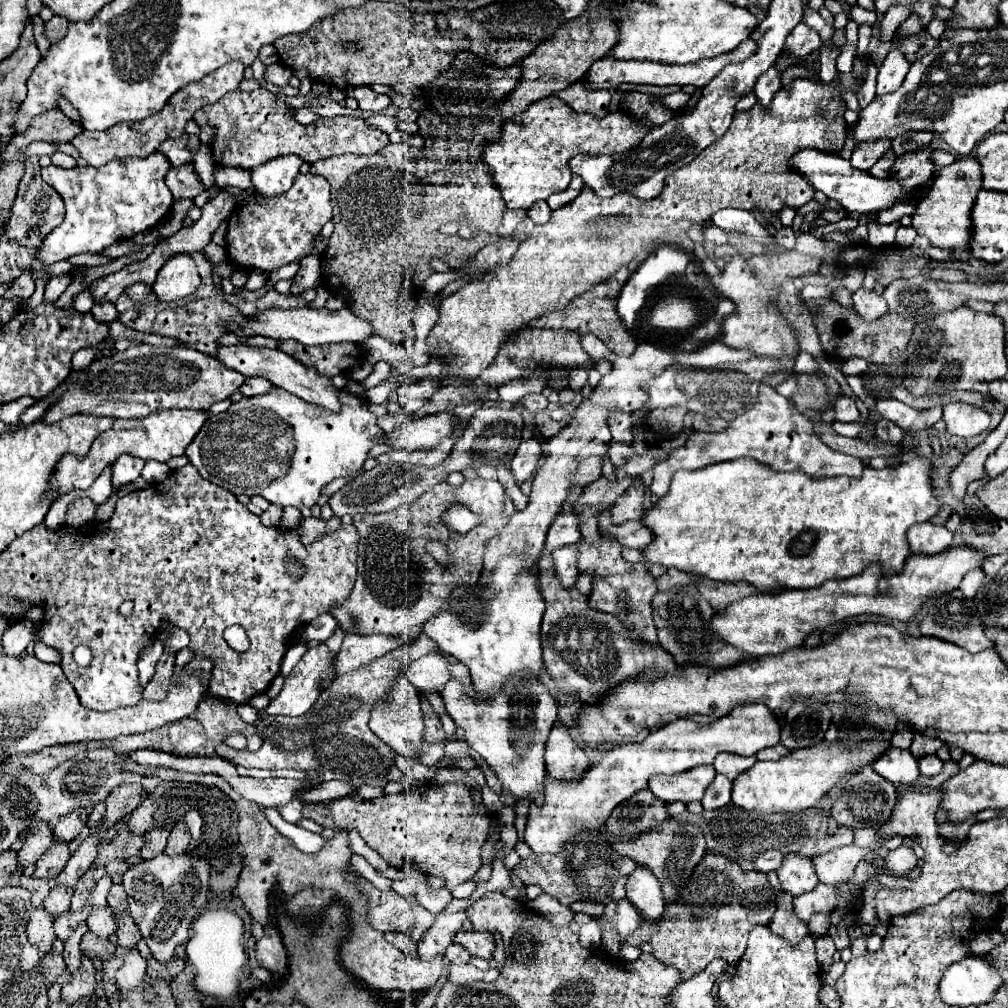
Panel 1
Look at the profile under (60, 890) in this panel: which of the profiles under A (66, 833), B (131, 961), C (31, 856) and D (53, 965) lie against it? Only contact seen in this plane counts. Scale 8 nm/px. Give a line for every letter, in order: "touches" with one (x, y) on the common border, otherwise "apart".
A: apart
B: apart
C: apart
D: apart

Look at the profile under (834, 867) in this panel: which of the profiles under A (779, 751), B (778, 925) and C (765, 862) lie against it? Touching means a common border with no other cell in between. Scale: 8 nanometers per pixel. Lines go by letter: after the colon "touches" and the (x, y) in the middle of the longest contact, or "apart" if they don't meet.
A: apart
B: apart
C: apart

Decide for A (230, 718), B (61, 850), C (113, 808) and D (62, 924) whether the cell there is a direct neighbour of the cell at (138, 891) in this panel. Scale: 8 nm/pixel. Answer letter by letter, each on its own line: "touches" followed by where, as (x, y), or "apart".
A: apart
B: apart
C: apart
D: apart

